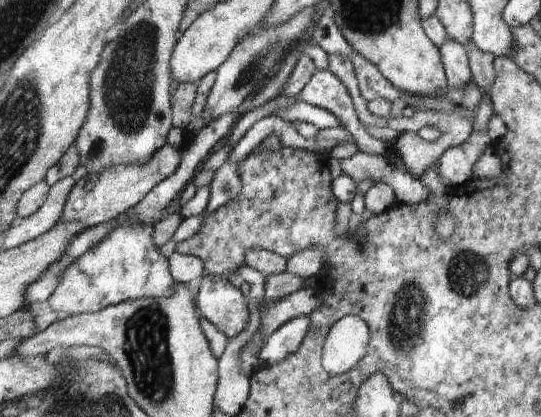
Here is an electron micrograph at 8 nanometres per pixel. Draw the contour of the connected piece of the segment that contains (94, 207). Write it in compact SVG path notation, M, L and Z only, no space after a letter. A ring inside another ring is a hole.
M187 127L183 131L184 141L180 147L166 143L159 151L156 151L148 164L118 165L106 169L99 175L87 174L82 177L68 193L68 200L64 205L60 223L77 222L82 228L90 228L114 220L121 214L132 210L158 183L172 176L178 170L182 162L182 150L190 144L195 135Z

